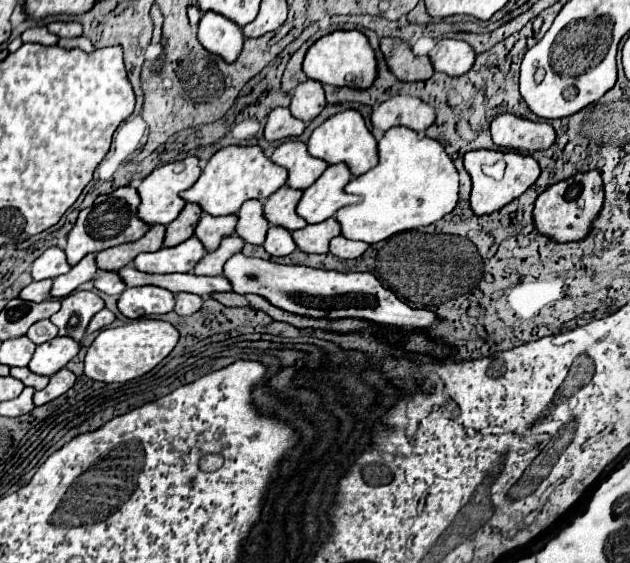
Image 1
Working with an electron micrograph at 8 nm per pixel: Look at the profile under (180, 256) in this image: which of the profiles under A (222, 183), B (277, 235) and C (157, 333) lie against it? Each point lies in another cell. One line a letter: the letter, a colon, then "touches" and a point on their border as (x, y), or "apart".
A: apart
B: apart
C: apart

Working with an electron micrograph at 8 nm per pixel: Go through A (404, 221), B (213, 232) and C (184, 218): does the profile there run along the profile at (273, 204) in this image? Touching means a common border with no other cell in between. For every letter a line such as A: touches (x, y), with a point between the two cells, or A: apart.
A: apart
B: apart
C: apart

